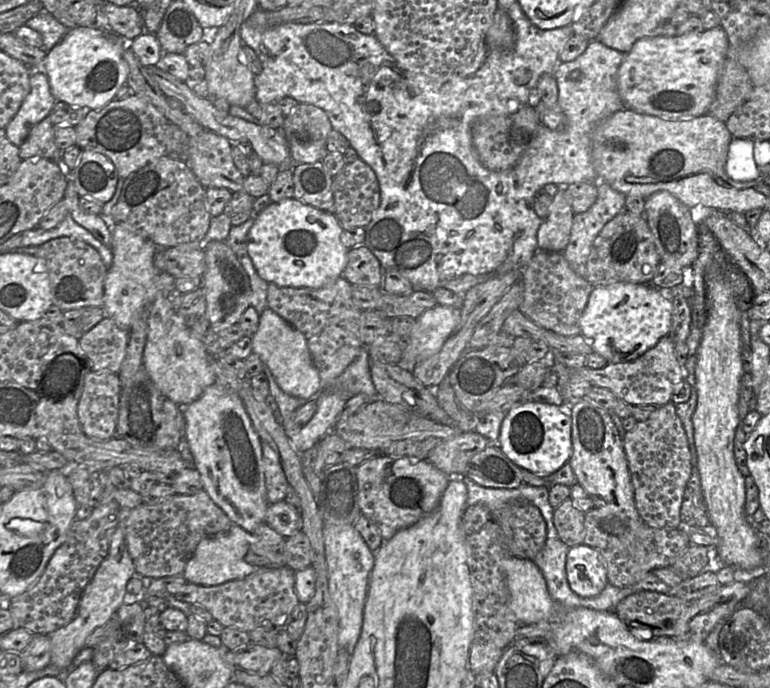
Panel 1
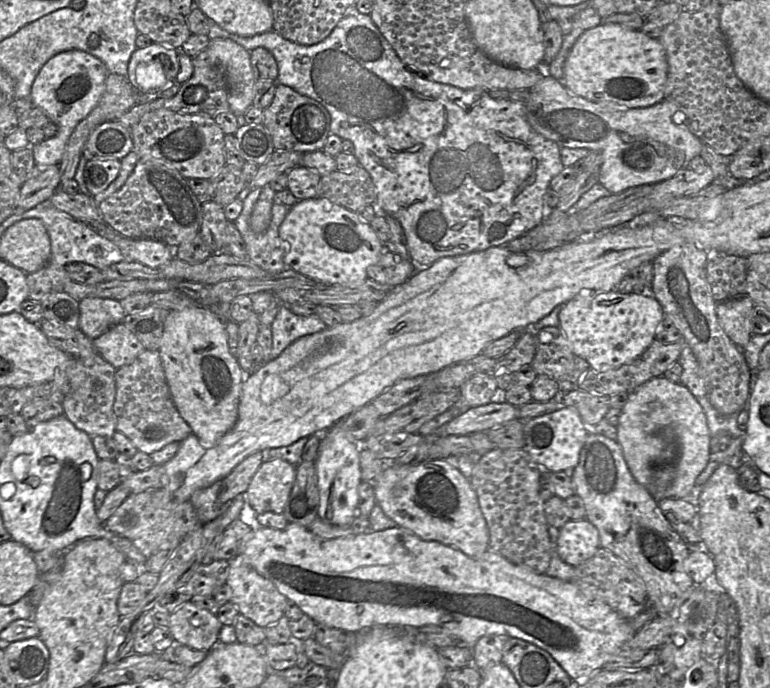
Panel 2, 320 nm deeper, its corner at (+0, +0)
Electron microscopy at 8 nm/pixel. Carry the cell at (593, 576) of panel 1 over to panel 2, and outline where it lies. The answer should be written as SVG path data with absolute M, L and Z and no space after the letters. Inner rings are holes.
M570 519L559 529L558 555L572 567L593 557L599 548L599 532L587 519L580 521Z

